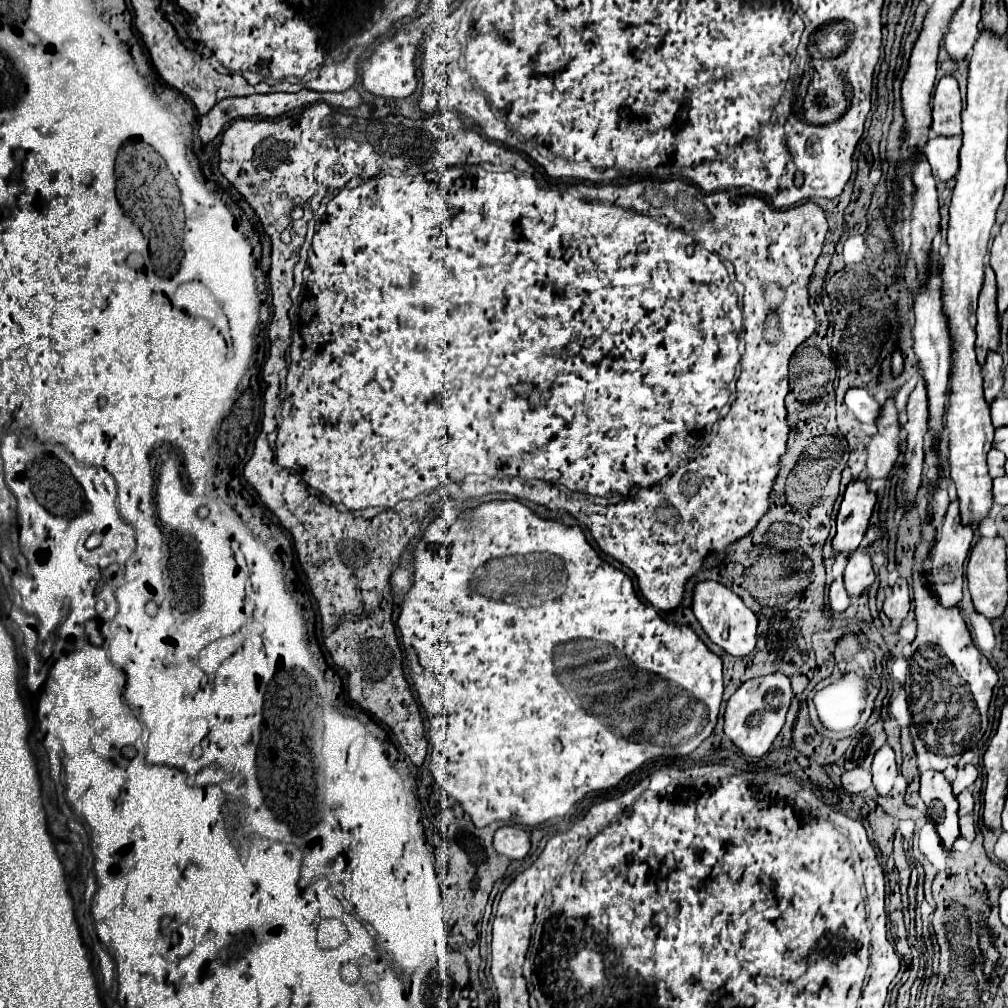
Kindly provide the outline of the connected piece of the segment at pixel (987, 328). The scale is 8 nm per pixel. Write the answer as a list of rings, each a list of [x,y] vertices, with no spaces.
[[[986,266],[986,278],[978,300],[978,326],[976,326],[978,338],[976,338],[976,356],[978,364],[986,364],[988,352],[998,352],[1000,346],[1000,320],[998,320],[998,308],[996,308],[996,280],[994,270]]]

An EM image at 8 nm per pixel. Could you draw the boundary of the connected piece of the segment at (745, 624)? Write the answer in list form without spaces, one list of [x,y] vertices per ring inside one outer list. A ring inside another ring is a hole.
[[[698,582],[694,590],[694,616],[698,618],[702,630],[708,634],[708,638],[724,648],[732,656],[748,656],[756,648],[756,630],[758,630],[758,618],[756,614],[742,602],[738,594],[728,590],[726,586],[718,582]]]

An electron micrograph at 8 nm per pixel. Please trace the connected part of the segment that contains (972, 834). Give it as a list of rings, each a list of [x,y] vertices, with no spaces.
[[[968,814],[968,816],[962,816],[960,818],[960,830],[962,830],[962,836],[972,842],[976,838],[976,824],[974,824],[974,818]]]

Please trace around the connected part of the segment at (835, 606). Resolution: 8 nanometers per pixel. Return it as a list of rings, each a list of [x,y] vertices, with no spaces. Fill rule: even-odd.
[[[838,572],[838,574],[836,574],[836,578],[834,578],[832,586],[830,586],[828,602],[830,602],[832,612],[844,612],[844,610],[850,606],[850,594],[848,594],[848,592],[846,592],[846,588],[844,588],[842,572]]]

